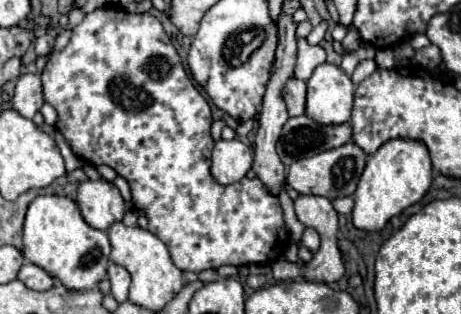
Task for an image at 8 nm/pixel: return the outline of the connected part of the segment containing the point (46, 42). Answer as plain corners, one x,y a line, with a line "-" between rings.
50,33
40,35
40,37
36,39
36,55
38,55
38,57
42,57
42,55
50,55
54,43
56,43
56,37
52,37

